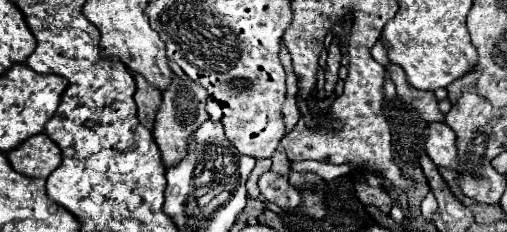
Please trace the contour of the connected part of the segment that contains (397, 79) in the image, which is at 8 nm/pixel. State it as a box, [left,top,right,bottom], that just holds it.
[386,64,444,122]

